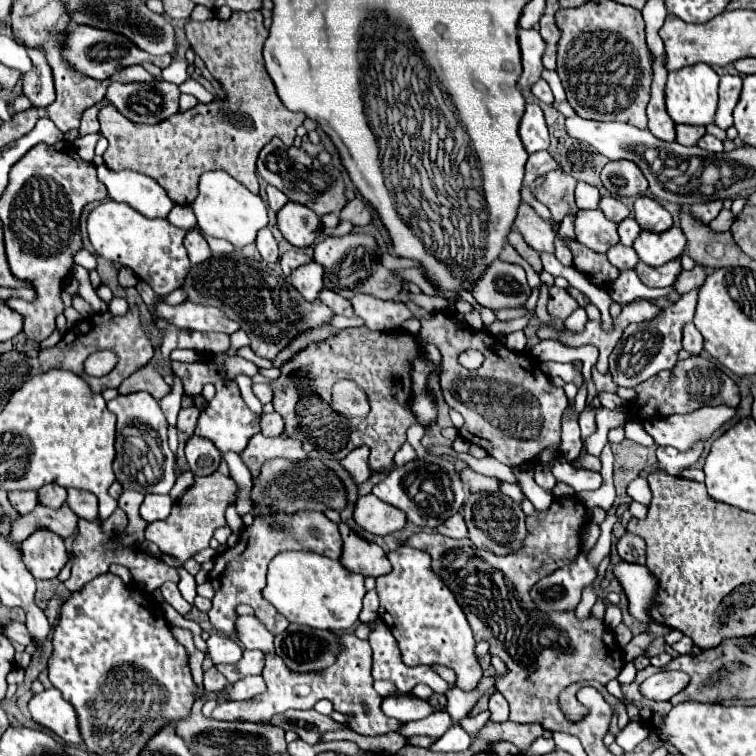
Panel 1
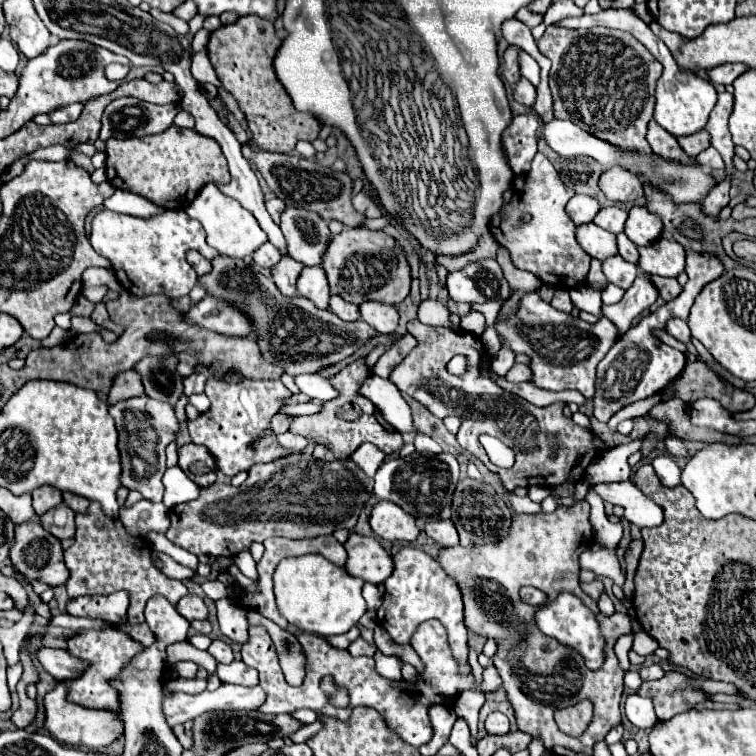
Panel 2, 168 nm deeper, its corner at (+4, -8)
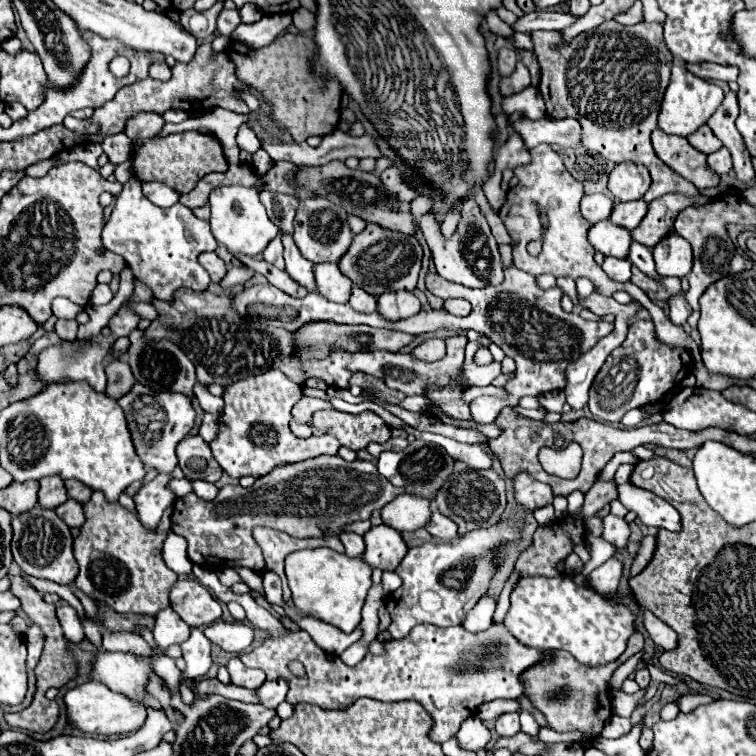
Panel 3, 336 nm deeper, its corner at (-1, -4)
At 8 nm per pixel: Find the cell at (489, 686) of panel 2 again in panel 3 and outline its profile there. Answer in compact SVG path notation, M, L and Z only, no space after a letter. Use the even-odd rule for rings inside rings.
M194 565L196 579L212 591L212 595L224 603L236 601L244 607L248 621L258 627L272 631L272 637L264 641L262 647L252 649L250 653L240 653L240 661L246 667L258 667L266 673L266 679L286 677L290 683L290 691L286 701L310 703L324 709L348 709L356 699L370 697L376 701L418 701L434 719L432 741L444 743L456 735L460 723L472 715L476 715L482 703L494 699L518 699L524 695L524 685L520 675L530 667L550 661L554 653L546 649L534 649L520 643L502 623L492 623L490 629L480 633L470 633L456 627L440 629L436 625L416 625L408 637L400 641L386 641L384 651L380 655L368 653L356 667L348 667L340 661L340 657L330 655L316 647L312 637L306 631L288 633L280 619L270 615L264 607L260 607L250 593L236 595L230 587L222 585L216 573L208 569L200 569ZM300 661L304 663L306 675L296 677L290 673L288 663Z

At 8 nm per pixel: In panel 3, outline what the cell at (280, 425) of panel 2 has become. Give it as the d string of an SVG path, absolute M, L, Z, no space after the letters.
M302 397L294 409L292 409L292 417L298 419L298 421L304 421L304 423L310 423L312 421L312 415L320 409L332 409L330 401L324 401L324 399L316 399L316 397Z

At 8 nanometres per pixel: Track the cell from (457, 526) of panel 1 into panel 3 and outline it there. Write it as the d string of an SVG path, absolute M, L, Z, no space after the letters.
M434 511L430 521L424 527L426 527L426 531L432 537L436 537L440 541L454 541L454 539L458 539L458 527L456 527L456 523L452 519L444 517L440 511Z

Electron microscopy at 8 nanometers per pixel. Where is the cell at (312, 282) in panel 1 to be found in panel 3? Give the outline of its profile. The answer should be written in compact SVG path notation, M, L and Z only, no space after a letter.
M318 263L314 265L314 273L322 297L334 303L348 303L352 281L340 273L336 263Z

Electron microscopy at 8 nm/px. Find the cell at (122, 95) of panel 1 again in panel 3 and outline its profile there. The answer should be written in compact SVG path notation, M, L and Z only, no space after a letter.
M138 113L134 119L128 121L124 133L132 141L138 141L138 139L150 139L150 137L154 137L162 127L164 127L162 115L156 115L156 113Z

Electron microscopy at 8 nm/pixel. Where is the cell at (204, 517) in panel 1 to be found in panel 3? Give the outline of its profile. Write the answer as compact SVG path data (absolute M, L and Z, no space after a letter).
M318 457L296 465L282 465L280 469L268 473L268 477L256 479L252 489L244 489L240 485L226 485L224 489L220 489L218 499L214 503L200 499L196 493L176 499L172 511L172 531L188 541L186 553L188 559L196 565L216 571L222 571L226 567L248 567L258 575L262 575L266 569L266 561L262 557L262 549L256 545L252 537L252 529L256 525L274 527L296 539L334 535L334 533L320 533L318 523L324 521L324 525L332 525L332 529L340 529L340 525L348 525L348 521L368 519L374 511L380 511L386 503L390 503L398 493L404 493L404 487L394 487L386 477L380 477L374 463L360 459L348 463L342 457Z

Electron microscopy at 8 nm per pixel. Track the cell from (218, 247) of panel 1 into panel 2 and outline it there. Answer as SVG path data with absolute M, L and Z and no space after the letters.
M101 209L91 221L91 245L99 255L111 261L121 287L137 297L165 295L179 299L187 295L197 283L197 273L185 261L185 253L197 249L208 260L219 255L217 249L207 245L199 221L189 219L185 211L163 211L151 219L139 219Z

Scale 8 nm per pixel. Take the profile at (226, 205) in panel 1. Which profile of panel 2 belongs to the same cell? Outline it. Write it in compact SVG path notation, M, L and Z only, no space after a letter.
M213 183L205 185L201 189L201 193L195 197L195 201L185 211L187 211L189 217L197 219L203 225L203 229L207 233L207 243L211 247L215 247L221 255L243 259L243 257L251 255L255 249L259 249L267 241L267 235L259 227L259 223L253 217L253 213L247 211L247 209L243 209L237 199L223 195L217 189L217 185L213 185Z

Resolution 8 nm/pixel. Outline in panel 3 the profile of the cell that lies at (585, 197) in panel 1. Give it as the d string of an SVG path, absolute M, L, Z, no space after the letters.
M584 195L582 199L582 215L590 221L590 223L598 223L598 221L604 221L610 217L612 213L612 207L614 207L614 201L606 195Z

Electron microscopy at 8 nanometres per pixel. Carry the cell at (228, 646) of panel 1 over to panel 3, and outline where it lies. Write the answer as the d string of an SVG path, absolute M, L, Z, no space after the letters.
M216 621L204 629L204 635L228 653L242 653L254 639L254 629L246 623Z

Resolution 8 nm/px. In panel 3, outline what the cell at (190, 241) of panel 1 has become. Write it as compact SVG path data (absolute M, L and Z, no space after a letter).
M202 253L200 257L200 265L210 273L210 277L212 277L212 281L222 281L224 279L224 275L226 275L226 265L224 265L224 261L216 255L216 253Z

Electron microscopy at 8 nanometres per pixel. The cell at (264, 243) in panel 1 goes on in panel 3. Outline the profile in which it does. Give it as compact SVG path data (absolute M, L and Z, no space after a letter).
M276 237L276 239L272 239L270 245L264 249L262 257L264 257L264 261L272 263L274 267L284 269L284 257L282 257L282 251L284 251L284 247L282 247L282 239Z

